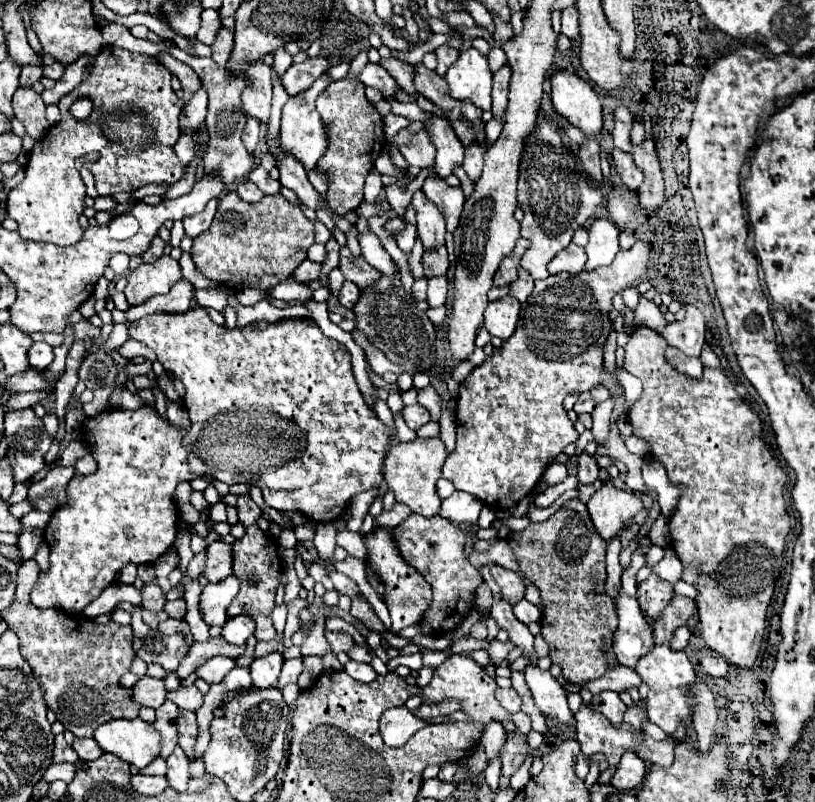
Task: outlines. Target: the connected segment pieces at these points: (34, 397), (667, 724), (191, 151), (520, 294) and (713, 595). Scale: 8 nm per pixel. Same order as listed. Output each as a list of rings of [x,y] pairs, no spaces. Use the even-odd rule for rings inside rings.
[[[44,391],[44,393],[12,393],[10,399],[4,403],[4,409],[6,411],[18,411],[18,409],[24,409],[24,407],[32,407],[34,403],[40,403],[50,391]]]
[[[654,645],[652,651],[642,657],[634,671],[640,675],[642,683],[648,685],[648,697],[646,697],[646,707],[648,707],[648,717],[652,723],[660,725],[668,735],[674,735],[676,729],[682,725],[686,731],[692,729],[692,705],[690,701],[694,699],[694,683],[696,683],[696,673],[692,663],[688,661],[684,651],[672,651],[668,645]]]
[[[182,133],[176,143],[176,155],[182,163],[190,163],[195,155],[195,141],[191,135]]]
[[[520,269],[518,279],[510,285],[510,295],[512,295],[514,299],[518,299],[520,303],[524,303],[524,301],[528,299],[528,295],[532,293],[532,289],[534,289],[534,279],[530,277],[528,271]]]
[[[636,327],[634,333],[630,335],[630,341],[626,345],[626,357],[624,357],[624,369],[628,373],[632,373],[634,377],[638,377],[644,383],[644,391],[642,397],[632,405],[630,413],[628,413],[628,421],[634,429],[634,435],[640,439],[646,439],[650,443],[650,453],[654,457],[658,457],[662,461],[662,465],[666,467],[668,479],[672,485],[682,485],[684,491],[680,493],[678,505],[670,517],[670,533],[672,533],[672,549],[676,551],[678,559],[682,561],[682,581],[694,585],[698,589],[696,595],[696,605],[698,605],[698,621],[700,621],[700,635],[704,639],[704,645],[712,651],[716,651],[720,657],[724,657],[726,661],[734,663],[736,667],[744,667],[750,669],[762,649],[762,635],[766,629],[766,609],[772,601],[774,595],[774,585],[776,579],[780,575],[782,569],[782,553],[784,553],[784,543],[786,543],[786,535],[790,531],[790,519],[788,519],[788,511],[786,511],[786,501],[784,501],[784,485],[786,485],[786,473],[782,471],[782,467],[778,465],[776,457],[768,451],[766,443],[762,441],[762,425],[758,415],[752,411],[747,401],[741,397],[735,390],[734,384],[731,382],[720,369],[704,369],[700,379],[688,377],[680,371],[676,371],[668,361],[666,361],[666,341],[660,333],[656,333],[654,329],[648,327]]]

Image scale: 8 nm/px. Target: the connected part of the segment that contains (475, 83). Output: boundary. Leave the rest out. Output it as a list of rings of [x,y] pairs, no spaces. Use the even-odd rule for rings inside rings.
[[[470,47],[460,53],[458,61],[448,67],[444,81],[448,83],[448,95],[456,101],[470,101],[472,105],[488,111],[492,105],[492,73],[486,57]]]

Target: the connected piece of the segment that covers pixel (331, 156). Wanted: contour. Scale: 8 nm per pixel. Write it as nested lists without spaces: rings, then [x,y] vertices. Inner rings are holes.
[[[342,79],[334,81],[326,87],[322,93],[322,99],[316,103],[318,111],[322,113],[322,121],[330,131],[328,149],[324,157],[318,161],[318,167],[322,173],[328,175],[328,193],[326,199],[330,207],[344,215],[348,211],[354,211],[364,201],[364,177],[374,167],[378,155],[384,149],[384,123],[382,115],[376,111],[376,107],[366,99],[364,85],[358,79]]]

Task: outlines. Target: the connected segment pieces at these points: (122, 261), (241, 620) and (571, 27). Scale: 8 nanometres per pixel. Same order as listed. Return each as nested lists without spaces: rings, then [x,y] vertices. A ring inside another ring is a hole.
[[[118,253],[118,255],[114,255],[114,257],[110,259],[110,267],[114,269],[116,275],[126,275],[126,273],[128,273],[128,261],[130,261],[128,255]]]
[[[248,615],[228,617],[228,621],[222,627],[222,637],[232,645],[244,645],[252,633],[254,633],[254,621]]]
[[[562,9],[562,35],[576,39],[578,37],[578,9]]]

